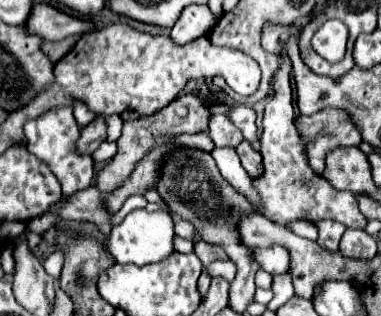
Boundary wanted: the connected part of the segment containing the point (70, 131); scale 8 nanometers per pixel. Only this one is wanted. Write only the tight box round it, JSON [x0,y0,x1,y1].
[24,108,94,194]

